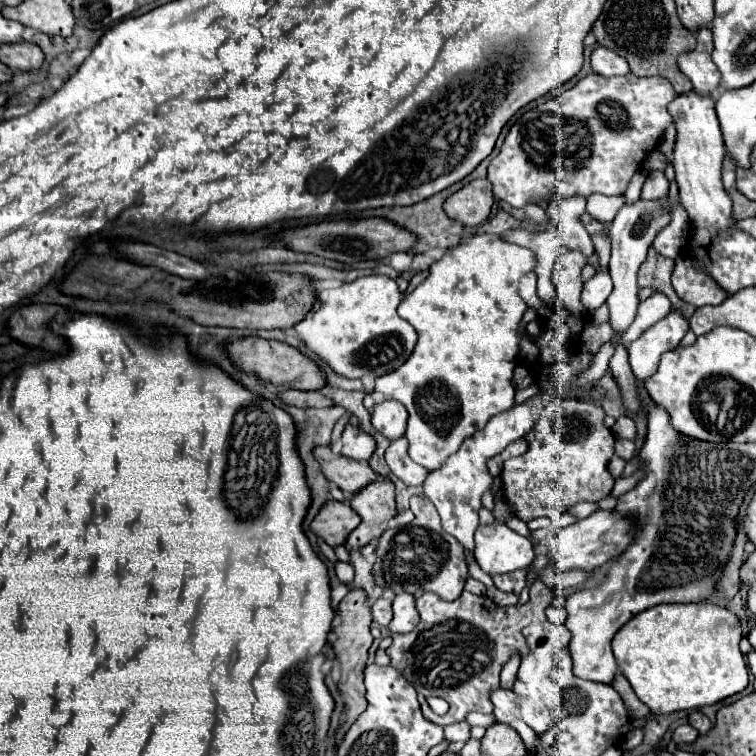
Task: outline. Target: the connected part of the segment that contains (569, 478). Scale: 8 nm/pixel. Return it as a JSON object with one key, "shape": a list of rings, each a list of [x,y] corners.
{"shape":[[[550,400],[540,413],[535,426],[527,434],[529,450],[523,456],[509,458],[503,466],[503,502],[495,502],[493,514],[499,522],[505,522],[509,514],[519,516],[529,522],[539,516],[553,516],[565,512],[577,502],[597,502],[605,498],[613,488],[613,476],[607,470],[607,462],[613,456],[613,432],[603,426],[603,408],[583,402],[583,400]]]}

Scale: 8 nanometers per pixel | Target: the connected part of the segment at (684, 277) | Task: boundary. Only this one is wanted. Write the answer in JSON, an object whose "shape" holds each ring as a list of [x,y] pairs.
{"shape":[[[679,256],[675,260],[673,288],[681,300],[693,304],[695,308],[721,304],[727,298],[727,294],[705,272],[697,272],[693,268],[693,262],[689,262],[687,256]]]}

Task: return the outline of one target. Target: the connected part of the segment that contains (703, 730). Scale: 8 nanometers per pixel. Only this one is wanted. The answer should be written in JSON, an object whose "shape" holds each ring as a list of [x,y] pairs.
{"shape":[[[691,712],[689,714],[689,724],[701,734],[701,736],[705,736],[709,730],[711,730],[711,720],[705,716],[705,714],[701,714],[701,712]]]}

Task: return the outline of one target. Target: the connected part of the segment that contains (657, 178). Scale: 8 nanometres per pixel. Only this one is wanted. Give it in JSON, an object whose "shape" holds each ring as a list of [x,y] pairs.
{"shape":[[[651,172],[646,177],[645,186],[641,190],[641,200],[653,200],[666,196],[669,191],[669,182],[664,172]]]}

